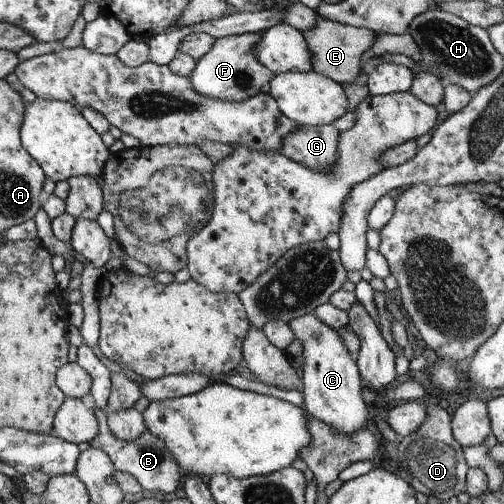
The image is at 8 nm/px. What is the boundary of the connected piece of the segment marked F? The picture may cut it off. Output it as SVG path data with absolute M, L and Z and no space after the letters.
M259 33L235 34L215 39L207 54L195 61L188 76L196 92L208 98L243 102L264 90L274 73L261 66L253 56L253 44L259 40Z

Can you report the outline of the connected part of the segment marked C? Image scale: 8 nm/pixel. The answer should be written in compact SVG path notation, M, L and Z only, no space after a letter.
M307 313L289 320L288 325L302 348L299 387L301 407L313 418L351 438L355 432L365 428L367 418L371 416L371 409L361 396L360 376L354 357L342 344L336 330L324 325L315 314Z

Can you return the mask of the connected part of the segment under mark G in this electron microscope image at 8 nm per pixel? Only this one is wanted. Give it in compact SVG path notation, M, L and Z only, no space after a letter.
M333 125L299 127L281 142L279 153L309 170L329 172L337 158L337 139Z

